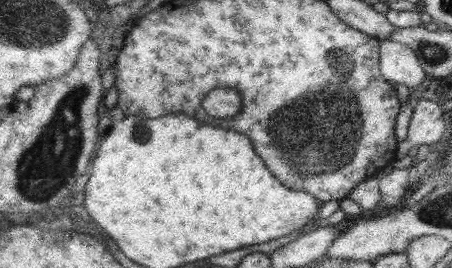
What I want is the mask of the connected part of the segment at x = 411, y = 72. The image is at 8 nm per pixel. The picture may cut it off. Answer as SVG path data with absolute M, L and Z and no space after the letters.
M388 39L380 43L379 69L388 82L404 84L411 91L418 88L427 75L409 46Z

